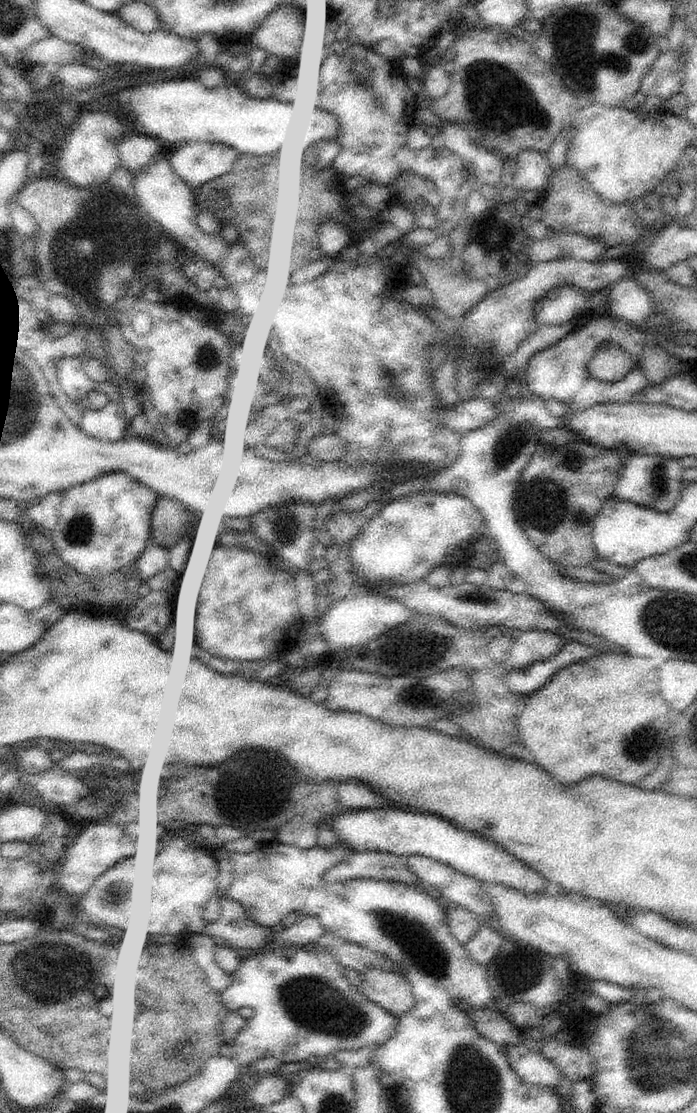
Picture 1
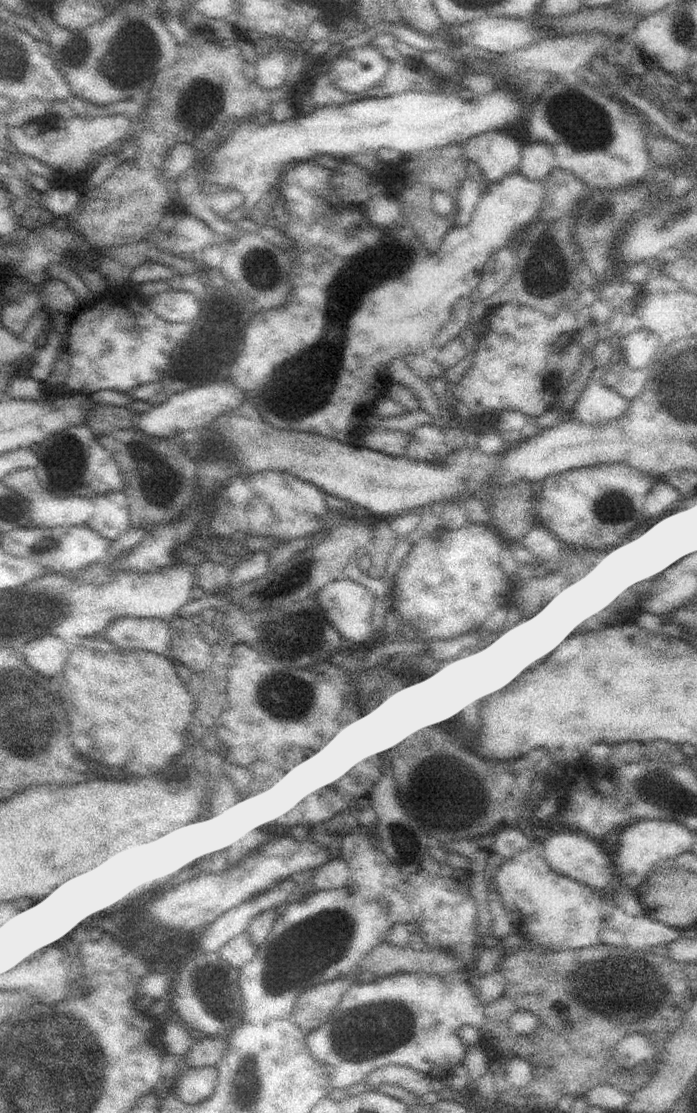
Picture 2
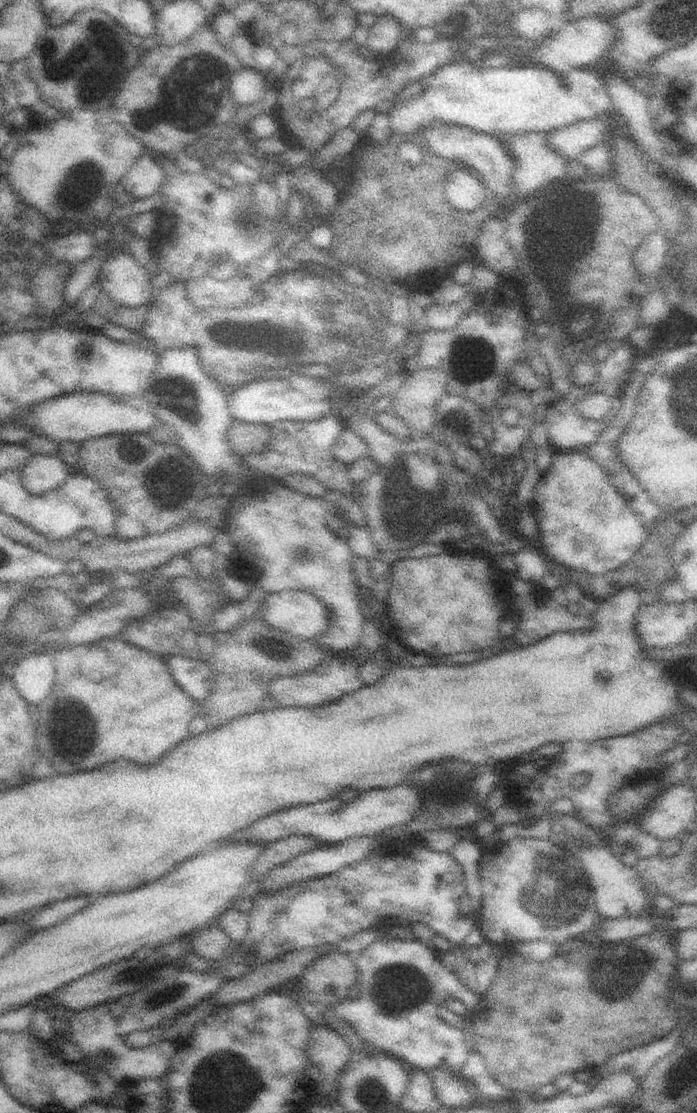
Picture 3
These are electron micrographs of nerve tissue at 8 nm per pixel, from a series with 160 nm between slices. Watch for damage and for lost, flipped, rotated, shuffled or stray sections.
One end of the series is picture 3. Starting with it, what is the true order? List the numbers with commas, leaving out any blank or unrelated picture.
3, 1, 2

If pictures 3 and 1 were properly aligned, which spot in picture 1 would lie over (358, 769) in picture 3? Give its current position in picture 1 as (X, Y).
(340, 772)

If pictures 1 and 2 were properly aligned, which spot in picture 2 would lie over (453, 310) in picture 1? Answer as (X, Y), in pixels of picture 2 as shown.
(248, 293)

